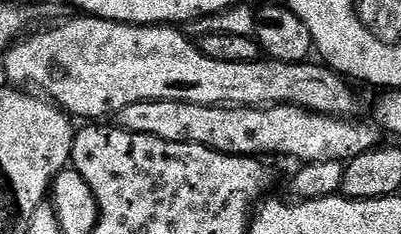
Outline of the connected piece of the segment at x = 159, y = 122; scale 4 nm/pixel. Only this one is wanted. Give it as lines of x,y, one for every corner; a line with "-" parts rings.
175,100
127,104
127,108
115,115
115,126
119,130
155,136
168,142
203,144
224,154
286,154
289,158
298,158
301,164
323,160
346,163
355,156
363,156
363,152
377,149
378,127
368,121
357,121
316,114
298,106
200,106

